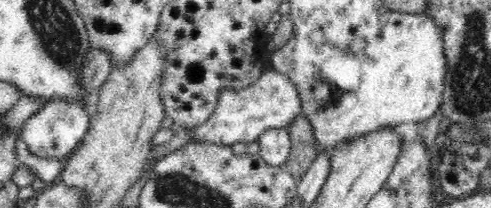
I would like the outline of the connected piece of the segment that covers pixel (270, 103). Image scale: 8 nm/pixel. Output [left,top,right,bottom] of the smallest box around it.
[189,68,301,146]

